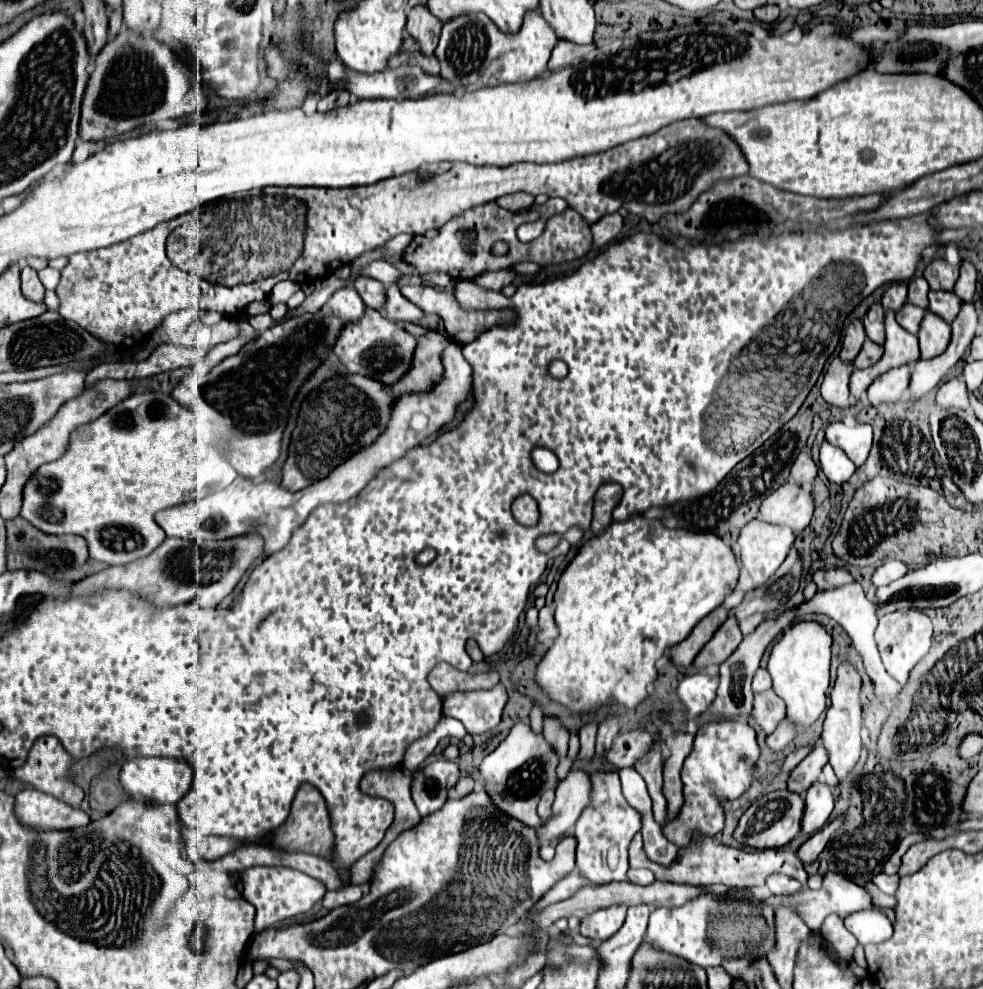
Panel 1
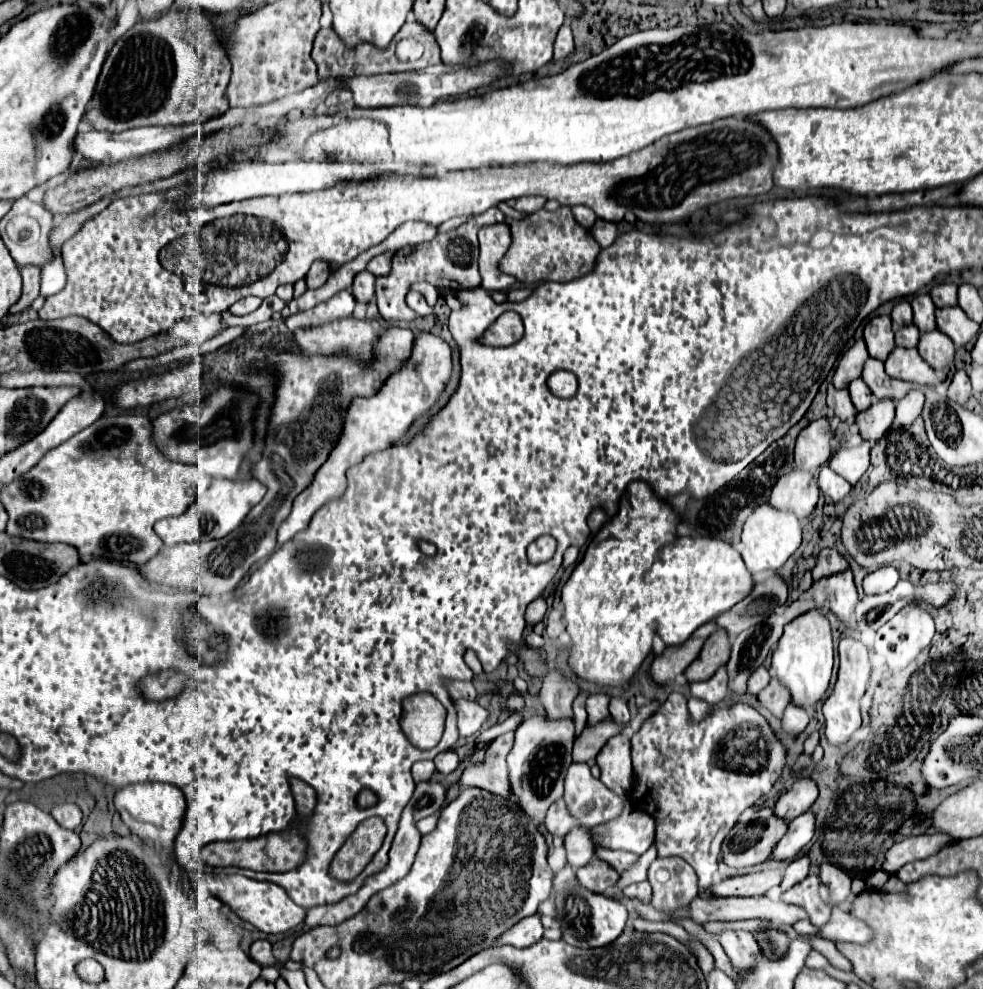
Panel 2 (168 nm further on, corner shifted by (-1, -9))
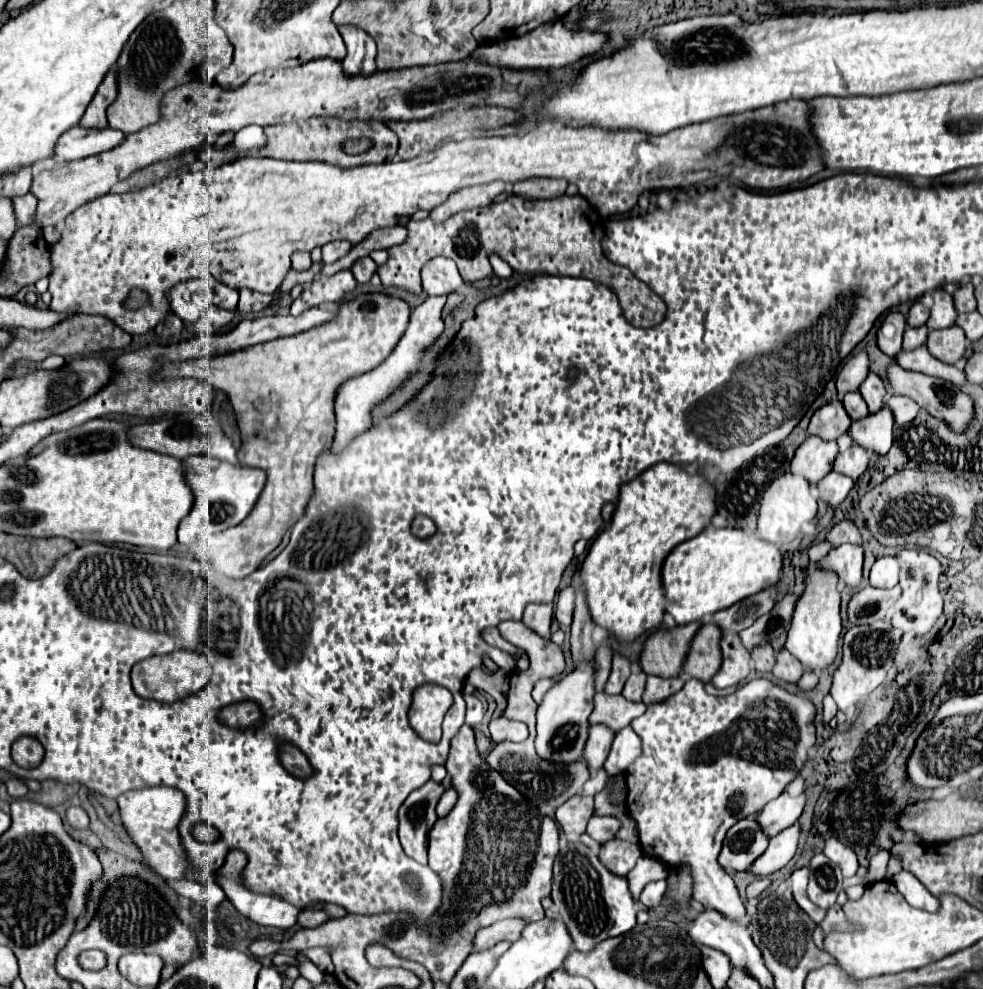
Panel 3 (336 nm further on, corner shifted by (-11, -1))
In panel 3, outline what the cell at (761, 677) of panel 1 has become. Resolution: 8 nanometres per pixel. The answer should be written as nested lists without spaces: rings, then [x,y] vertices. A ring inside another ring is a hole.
[[[771,645],[759,647],[755,653],[751,653],[751,657],[753,657],[755,669],[761,671],[761,673],[769,673],[775,665],[775,651],[771,649]]]

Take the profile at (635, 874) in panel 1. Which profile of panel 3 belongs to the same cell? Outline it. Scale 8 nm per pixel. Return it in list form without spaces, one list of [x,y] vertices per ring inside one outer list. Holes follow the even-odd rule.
[[[651,881],[651,883],[647,883],[645,889],[641,891],[639,901],[641,901],[643,905],[647,905],[647,907],[657,907],[657,905],[661,903],[661,899],[663,899],[665,887],[667,887],[665,881]]]

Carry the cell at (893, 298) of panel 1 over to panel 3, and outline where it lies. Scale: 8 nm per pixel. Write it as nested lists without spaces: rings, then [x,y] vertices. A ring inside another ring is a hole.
[[[915,301],[909,309],[909,315],[907,315],[907,325],[909,327],[919,327],[919,325],[925,325],[929,317],[929,307],[925,307],[921,301]]]

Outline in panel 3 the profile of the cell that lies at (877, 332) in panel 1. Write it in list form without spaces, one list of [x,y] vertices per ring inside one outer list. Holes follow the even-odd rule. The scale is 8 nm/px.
[[[899,311],[889,313],[879,331],[877,331],[877,345],[879,349],[889,355],[895,357],[901,351],[901,339],[903,339],[903,331],[905,331],[905,315]]]

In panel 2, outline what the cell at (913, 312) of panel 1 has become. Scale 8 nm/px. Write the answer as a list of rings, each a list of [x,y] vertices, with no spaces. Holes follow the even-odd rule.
[[[905,325],[895,333],[895,345],[915,347],[919,343],[919,337],[921,337],[921,333],[917,331],[915,325]]]

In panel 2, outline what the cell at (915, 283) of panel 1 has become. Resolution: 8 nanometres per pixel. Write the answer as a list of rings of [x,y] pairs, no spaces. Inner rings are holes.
[[[917,295],[913,301],[911,301],[911,307],[913,307],[913,323],[917,325],[917,329],[921,333],[927,333],[927,331],[933,331],[937,329],[937,323],[935,323],[935,305],[931,301],[929,295]]]

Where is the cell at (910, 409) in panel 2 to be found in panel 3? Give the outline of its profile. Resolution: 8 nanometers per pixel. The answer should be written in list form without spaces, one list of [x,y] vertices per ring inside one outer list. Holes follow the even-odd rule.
[[[901,395],[891,397],[889,399],[889,407],[891,407],[893,415],[895,415],[895,423],[897,425],[903,425],[903,423],[913,421],[917,417],[917,413],[919,413],[919,405],[913,399],[901,397]]]

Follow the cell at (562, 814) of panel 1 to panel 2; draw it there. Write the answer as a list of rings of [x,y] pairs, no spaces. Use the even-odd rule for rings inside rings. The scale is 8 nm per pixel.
[[[571,763],[565,777],[565,803],[579,825],[593,827],[621,815],[623,799],[593,779],[587,763]]]

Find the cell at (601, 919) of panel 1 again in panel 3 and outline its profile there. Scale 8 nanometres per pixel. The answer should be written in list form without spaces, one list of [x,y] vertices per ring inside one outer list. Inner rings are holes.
[[[567,843],[561,849],[553,867],[553,887],[551,899],[579,951],[591,951],[599,941],[617,937],[635,927],[637,903],[631,897],[627,879],[607,871],[597,855],[583,843]]]

